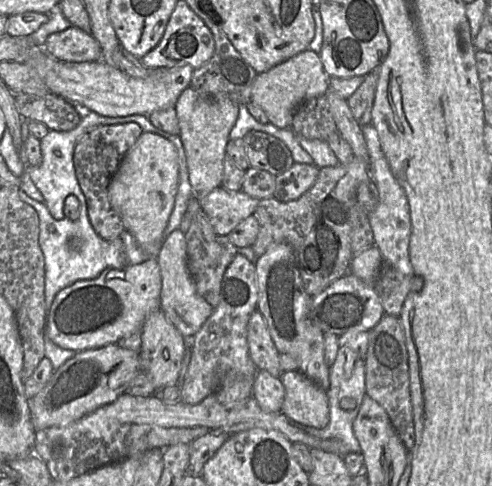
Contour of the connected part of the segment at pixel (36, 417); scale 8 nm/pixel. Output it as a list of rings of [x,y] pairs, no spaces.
[[[118,344],[77,352],[54,371],[38,394],[29,398],[28,405],[35,430],[38,432],[51,427],[65,427],[98,408],[113,403],[125,394],[129,383],[140,372],[140,353]]]

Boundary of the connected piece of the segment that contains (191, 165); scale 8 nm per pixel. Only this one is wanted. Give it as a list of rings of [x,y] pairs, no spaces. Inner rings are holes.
[[[188,86],[180,94],[175,109],[190,183],[195,195],[204,196],[222,186],[226,147],[238,118],[239,105],[227,97],[208,96]]]

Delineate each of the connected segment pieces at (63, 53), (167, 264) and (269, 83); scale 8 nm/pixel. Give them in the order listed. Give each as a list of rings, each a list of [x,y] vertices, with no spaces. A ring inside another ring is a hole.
[[[70,26],[49,35],[43,45],[52,57],[65,62],[93,62],[102,60],[102,50],[96,39],[78,27]]]
[[[180,229],[174,230],[164,241],[157,261],[162,279],[161,309],[169,322],[185,338],[192,338],[211,316],[214,308],[198,293],[189,272],[185,233]]]
[[[307,49],[275,65],[266,72],[256,75],[252,84],[250,102],[258,105],[267,115],[269,122],[278,128],[290,129],[296,108],[306,100],[325,95],[330,76],[324,71],[319,54]]]

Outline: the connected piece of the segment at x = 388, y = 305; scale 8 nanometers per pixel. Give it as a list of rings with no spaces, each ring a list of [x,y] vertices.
[[[387,263],[382,266],[375,283],[384,313],[396,317],[399,317],[408,293],[420,291],[422,287],[422,277],[404,275]]]

